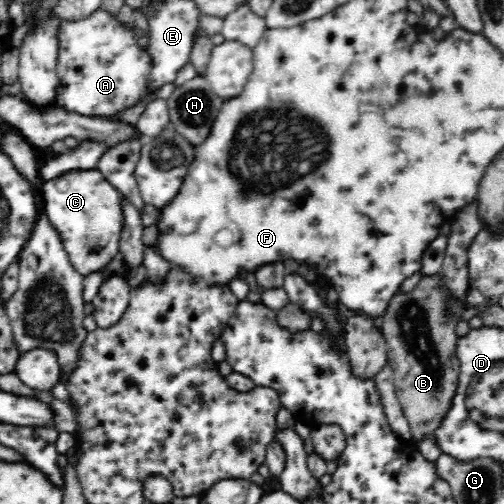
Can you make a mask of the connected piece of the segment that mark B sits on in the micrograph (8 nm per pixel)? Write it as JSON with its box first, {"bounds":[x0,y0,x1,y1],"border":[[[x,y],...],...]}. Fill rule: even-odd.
{"bounds":[377,272,468,442],"border":[[[444,272],[424,275],[411,292],[398,292],[377,321],[382,334],[389,344],[389,365],[393,368],[395,383],[394,394],[403,415],[410,423],[413,439],[419,442],[431,437],[441,426],[446,414],[452,408],[453,398],[457,391],[461,374],[460,361],[457,355],[458,334],[456,324],[462,320],[462,314],[468,308],[465,300],[458,299],[448,285],[448,277]]]}

